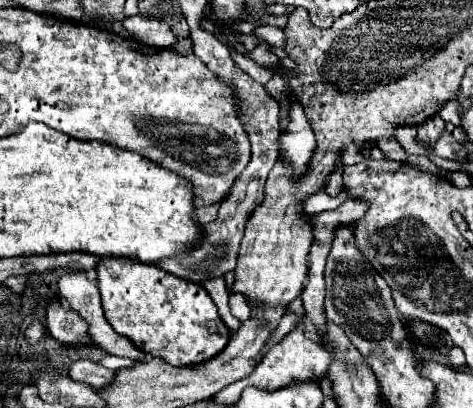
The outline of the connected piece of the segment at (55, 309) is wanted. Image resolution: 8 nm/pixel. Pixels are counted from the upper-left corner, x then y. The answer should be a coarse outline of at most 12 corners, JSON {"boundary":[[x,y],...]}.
{"boundary":[[62,297],[48,301],[46,329],[76,347],[88,325]]}

